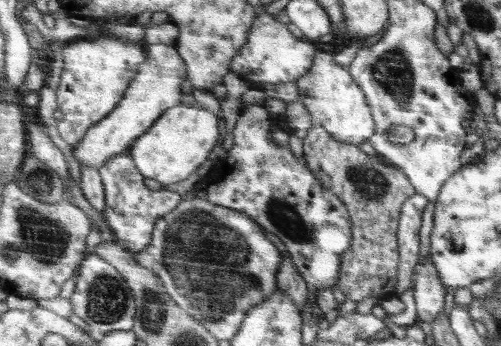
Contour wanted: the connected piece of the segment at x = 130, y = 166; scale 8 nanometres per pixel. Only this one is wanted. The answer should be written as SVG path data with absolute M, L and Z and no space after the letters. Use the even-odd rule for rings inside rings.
M117 154L99 168L105 192L105 207L102 214L112 229L116 241L129 250L142 252L152 240L153 229L161 217L172 212L181 201L180 194L172 190L150 190L144 186L142 173L128 154Z

